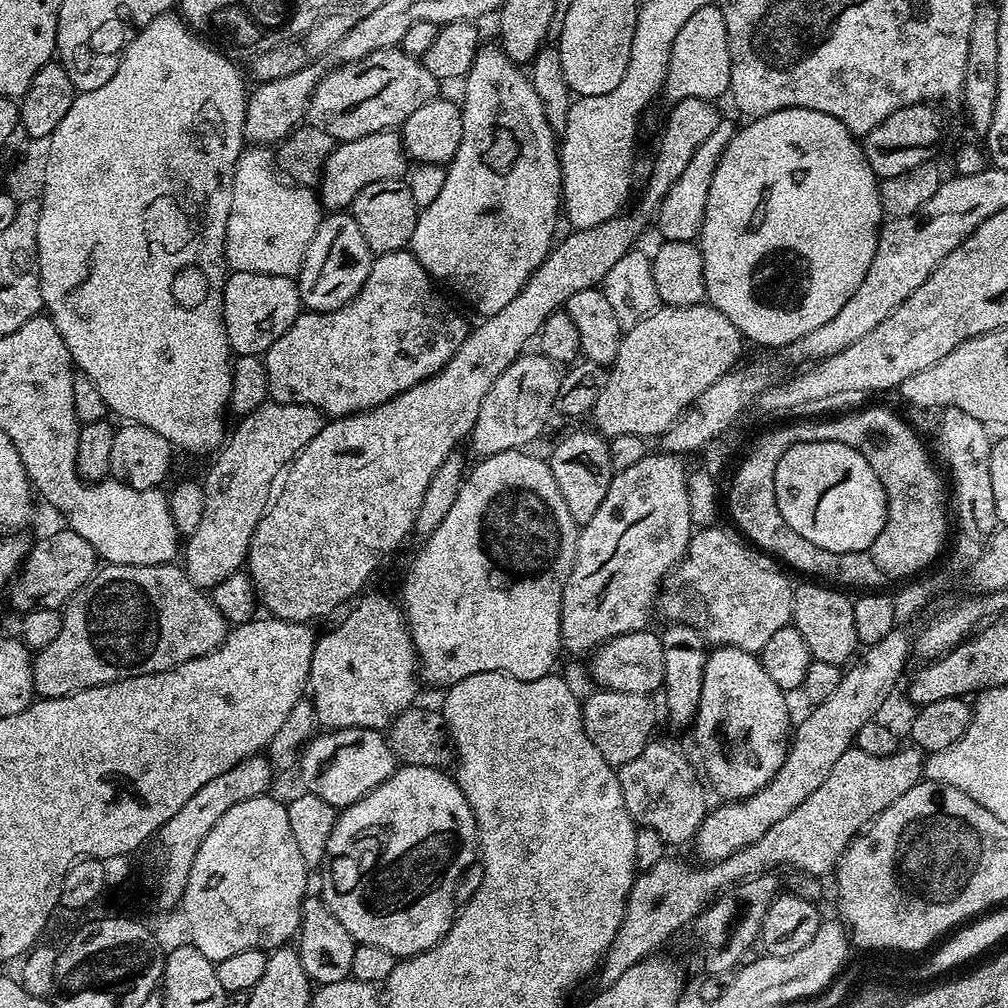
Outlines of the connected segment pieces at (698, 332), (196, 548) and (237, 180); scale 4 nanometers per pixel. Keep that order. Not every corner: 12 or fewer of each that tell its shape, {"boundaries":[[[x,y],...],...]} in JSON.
{"boundaries":[[[707,302],[621,335],[590,420],[658,438],[737,367]],[[309,404],[241,417],[182,548],[197,588],[245,567],[274,485],[324,429]],[[249,147],[236,163],[224,259],[296,278],[320,225],[311,187]]]}

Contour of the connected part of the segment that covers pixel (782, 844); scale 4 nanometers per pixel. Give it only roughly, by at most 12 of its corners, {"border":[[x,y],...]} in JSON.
{"border":[[846,750],[758,842],[632,881],[598,969],[618,982],[741,880],[827,877],[922,779],[925,753]]}

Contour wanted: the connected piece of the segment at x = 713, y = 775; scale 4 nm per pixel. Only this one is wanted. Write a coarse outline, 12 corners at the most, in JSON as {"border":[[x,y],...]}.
{"border":[[716,646],[694,729],[721,801],[790,750],[786,693],[759,655]]}

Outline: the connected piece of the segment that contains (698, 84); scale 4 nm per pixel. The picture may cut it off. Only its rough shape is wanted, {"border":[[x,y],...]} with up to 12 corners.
{"border":[[719,7],[678,30],[664,79],[669,101],[730,89],[730,42]]}

